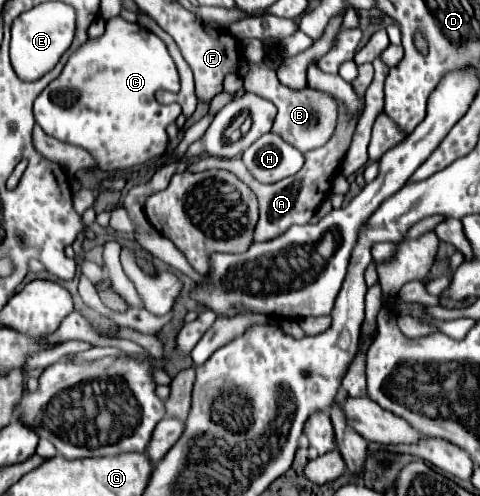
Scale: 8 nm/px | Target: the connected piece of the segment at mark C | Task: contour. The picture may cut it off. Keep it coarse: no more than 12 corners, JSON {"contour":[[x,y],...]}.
{"contour":[[122,17],[36,97],[98,169],[166,153],[182,113],[164,41]]}

